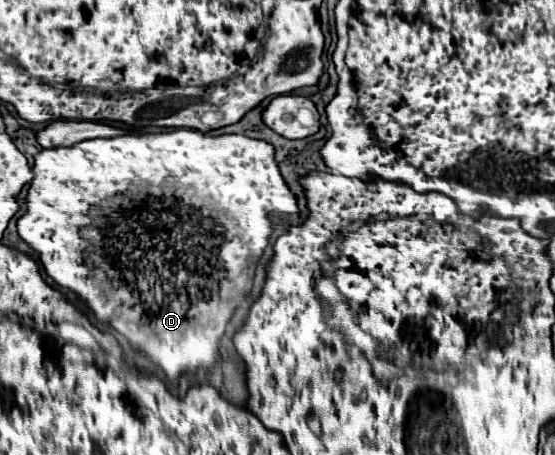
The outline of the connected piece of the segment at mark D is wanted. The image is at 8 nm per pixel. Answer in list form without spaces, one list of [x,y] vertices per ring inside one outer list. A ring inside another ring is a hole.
[[[177,128],[177,130],[169,130],[169,132],[161,132],[161,134],[143,134],[143,136],[133,136],[133,134],[125,134],[125,136],[115,136],[115,138],[95,138],[95,140],[85,140],[85,142],[79,142],[79,144],[75,144],[75,146],[71,146],[71,148],[53,148],[53,150],[43,150],[43,152],[39,152],[39,154],[37,154],[37,156],[35,156],[35,166],[33,166],[33,174],[35,174],[35,176],[33,176],[33,180],[31,180],[31,186],[29,186],[29,194],[27,194],[27,212],[25,212],[25,214],[23,214],[23,216],[21,216],[21,218],[19,218],[19,222],[17,222],[17,230],[19,230],[19,236],[21,236],[21,238],[23,238],[23,240],[25,240],[25,242],[27,242],[27,244],[29,244],[29,246],[31,246],[31,248],[33,248],[33,250],[37,250],[37,252],[39,252],[39,254],[41,254],[41,262],[43,262],[43,266],[45,266],[45,270],[47,270],[47,274],[49,274],[49,276],[51,276],[51,278],[53,278],[53,280],[55,280],[55,282],[57,282],[57,284],[59,284],[59,286],[63,286],[63,288],[69,288],[69,290],[73,290],[73,292],[77,292],[77,294],[79,294],[79,296],[81,296],[81,298],[83,298],[83,300],[85,300],[85,302],[89,302],[89,298],[107,298],[107,300],[109,300],[109,298],[119,298],[119,304],[123,304],[123,298],[125,298],[125,310],[123,310],[123,306],[121,306],[121,312],[119,312],[119,310],[117,310],[117,312],[113,312],[113,314],[109,314],[109,324],[111,324],[111,326],[113,326],[113,328],[117,328],[117,332],[119,332],[119,334],[123,334],[123,336],[125,336],[125,338],[129,338],[129,342],[131,342],[131,344],[133,344],[133,346],[135,346],[135,348],[141,348],[141,350],[143,350],[143,352],[145,352],[145,354],[147,354],[147,356],[149,356],[149,358],[151,358],[151,360],[153,360],[153,362],[155,362],[155,364],[157,364],[157,366],[161,366],[161,368],[163,368],[163,370],[165,370],[165,372],[167,372],[167,376],[169,376],[169,380],[171,380],[171,382],[177,382],[177,378],[179,378],[179,374],[181,374],[181,372],[183,372],[183,370],[195,370],[195,368],[199,368],[199,366],[201,366],[201,368],[211,368],[211,366],[213,366],[213,364],[215,364],[215,362],[219,362],[219,360],[221,360],[221,358],[219,358],[219,348],[217,348],[217,342],[219,342],[219,340],[217,340],[217,336],[221,336],[221,334],[223,334],[223,330],[225,330],[225,326],[227,326],[227,322],[229,322],[229,318],[231,318],[231,314],[233,314],[233,308],[235,308],[235,306],[239,306],[239,304],[241,304],[241,300],[243,300],[243,299],[244,299],[244,298],[245,298],[245,297],[246,297],[246,295],[247,295],[247,292],[249,292],[249,290],[251,290],[251,282],[253,282],[253,276],[254,276],[254,270],[255,270],[255,267],[256,267],[256,265],[257,265],[257,263],[258,263],[258,261],[259,261],[259,259],[260,259],[260,257],[261,257],[261,256],[262,256],[262,254],[263,254],[263,248],[265,248],[265,246],[267,246],[267,234],[271,234],[271,222],[269,222],[269,216],[273,216],[273,214],[297,214],[297,212],[299,212],[299,208],[297,208],[297,200],[295,200],[295,196],[293,196],[293,192],[291,192],[291,190],[289,190],[289,188],[287,188],[287,184],[285,184],[285,180],[283,180],[283,176],[281,176],[281,172],[279,172],[279,168],[277,168],[277,162],[275,162],[275,156],[273,156],[273,152],[275,152],[275,150],[273,150],[273,146],[271,146],[271,144],[269,144],[269,142],[265,142],[265,140],[255,140],[255,138],[247,138],[247,136],[241,136],[241,134],[221,134],[221,136],[211,136],[211,134],[203,134],[203,132],[197,132],[197,130],[185,130],[185,128]],[[107,200],[109,200],[109,204],[107,204],[107,210],[109,210],[109,216],[105,216],[105,220],[101,220],[101,206],[103,206],[103,202],[107,202]],[[83,228],[89,228],[89,232],[85,232],[85,238],[83,238],[83,236],[81,236],[81,230],[83,230]],[[109,270],[111,270],[111,272],[117,272],[117,278],[119,278],[119,280],[109,280],[109,278],[113,278],[113,276],[109,276],[109,274],[111,274],[111,272],[109,272]]]

